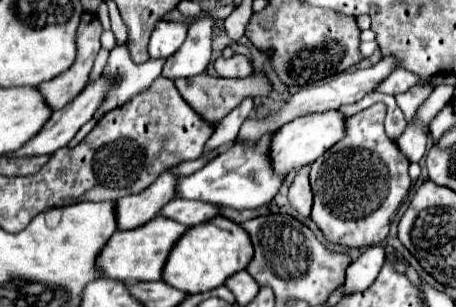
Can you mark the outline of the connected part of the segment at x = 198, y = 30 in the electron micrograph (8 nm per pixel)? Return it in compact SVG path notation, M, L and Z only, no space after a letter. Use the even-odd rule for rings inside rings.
M211 19L195 21L189 27L185 43L167 59L163 75L169 79L179 79L203 73L211 61L211 27Z

